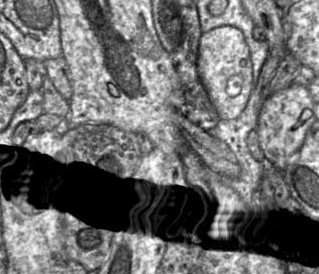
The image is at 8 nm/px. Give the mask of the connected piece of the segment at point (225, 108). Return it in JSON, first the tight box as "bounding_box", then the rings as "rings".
{"bounding_box":[197,26,254,120],"rings":[[[222,26],[203,33],[198,47],[197,73],[219,120],[238,118],[254,87],[250,52],[243,33],[233,26]]]}

